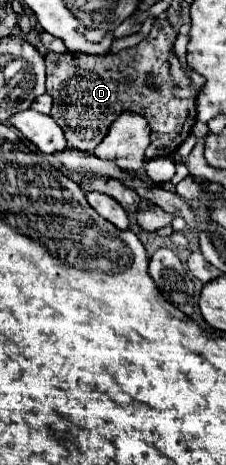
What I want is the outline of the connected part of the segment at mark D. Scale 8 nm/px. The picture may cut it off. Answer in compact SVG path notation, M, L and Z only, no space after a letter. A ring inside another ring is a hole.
M155 21L153 31L149 33L149 37L145 41L141 41L139 45L135 45L131 49L123 49L117 55L111 55L111 53L107 53L107 55L77 55L77 53L57 55L57 53L47 53L45 55L47 93L53 97L53 103L55 103L55 107L51 109L51 117L63 129L67 145L71 149L93 153L93 149L107 135L111 123L121 113L133 111L133 113L143 115L149 123L149 129L151 129L151 145L149 145L149 153L145 153L145 155L157 157L157 155L173 155L175 153L175 149L191 135L191 129L197 121L195 99L199 95L199 75L195 71L185 71L187 77L191 79L189 87L177 87L177 83L173 81L173 77L169 73L169 51L175 43L175 37L177 35L167 21ZM147 75L155 75L157 89L151 89L151 87L145 85Z

